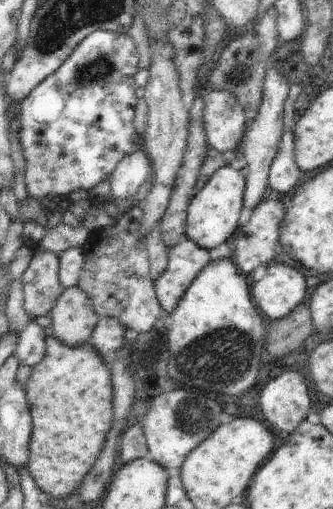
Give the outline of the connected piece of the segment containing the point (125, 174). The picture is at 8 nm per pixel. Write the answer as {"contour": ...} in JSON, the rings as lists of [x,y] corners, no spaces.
{"contour":[[[144,150],[125,156],[111,176],[110,200],[133,197],[151,175],[151,160]]]}

